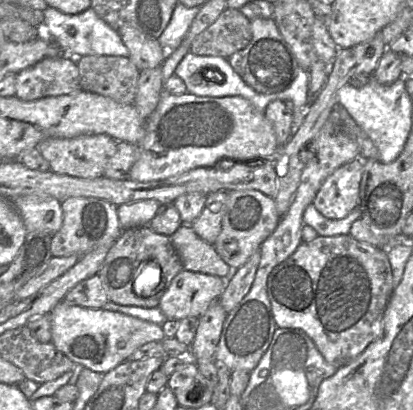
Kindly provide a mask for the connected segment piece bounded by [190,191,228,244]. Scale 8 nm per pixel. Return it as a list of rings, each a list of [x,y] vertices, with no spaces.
[[[227,191],[208,194],[202,212],[190,224],[197,235],[207,243],[213,244],[221,232],[227,196]]]

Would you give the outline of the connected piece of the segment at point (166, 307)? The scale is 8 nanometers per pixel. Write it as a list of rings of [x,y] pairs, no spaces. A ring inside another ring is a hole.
[[[181,270],[162,294],[158,307],[169,320],[199,318],[226,287],[226,277]]]

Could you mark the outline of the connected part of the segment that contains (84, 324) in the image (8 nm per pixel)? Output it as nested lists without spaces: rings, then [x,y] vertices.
[[[63,300],[49,314],[51,342],[55,347],[74,363],[102,374],[128,360],[129,356],[141,345],[151,341],[161,342],[165,338],[161,325],[118,311],[85,308]]]

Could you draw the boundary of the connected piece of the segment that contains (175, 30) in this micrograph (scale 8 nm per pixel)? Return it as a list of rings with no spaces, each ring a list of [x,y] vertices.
[[[180,2],[177,3],[168,25],[158,38],[168,53],[180,45],[199,9],[200,6],[187,7]]]

